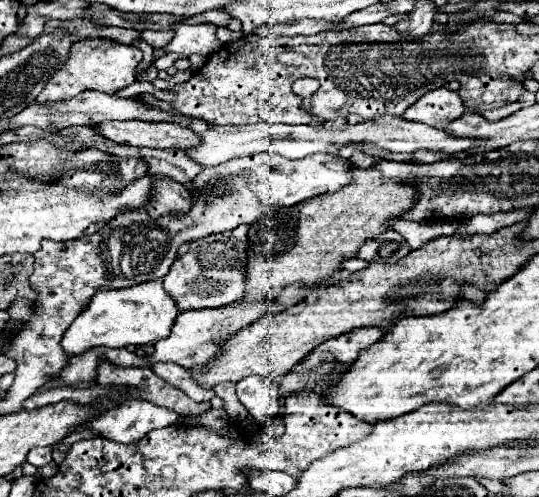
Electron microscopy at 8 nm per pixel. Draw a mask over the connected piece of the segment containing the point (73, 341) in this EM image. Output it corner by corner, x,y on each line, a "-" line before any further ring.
162,280
144,282
122,290
96,292
92,296
92,302
86,306
86,310
82,310
66,330
62,338
62,348
68,354
78,356
96,346
126,348
130,344
140,346
140,344
158,342
170,336
170,328
176,316
178,316
176,302
164,290

